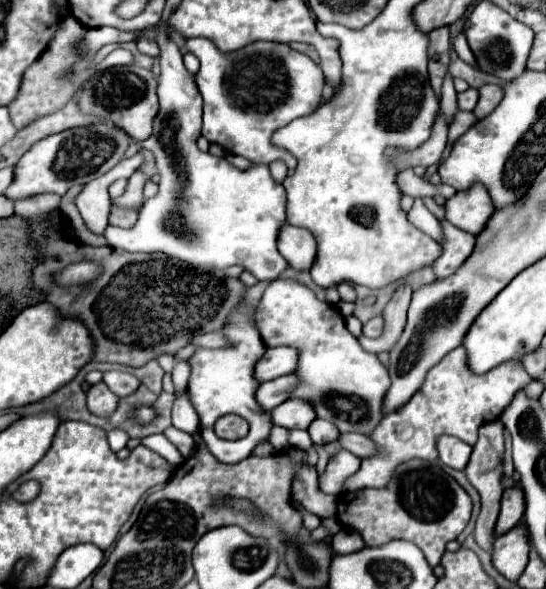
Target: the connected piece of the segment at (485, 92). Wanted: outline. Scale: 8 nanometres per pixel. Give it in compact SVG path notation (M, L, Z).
M483 85L479 89L479 93L481 93L481 97L479 97L479 103L473 111L479 119L483 119L493 111L493 107L497 107L501 103L503 89L501 89L501 85Z

